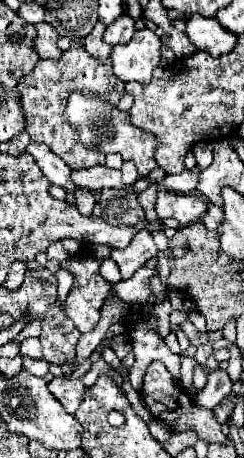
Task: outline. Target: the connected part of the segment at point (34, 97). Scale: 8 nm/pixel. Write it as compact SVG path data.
M73 43L71 49L61 55L61 59L57 59L57 61L41 59L29 75L25 75L17 81L21 105L23 105L25 119L27 119L25 131L29 133L33 143L45 143L71 169L89 169L89 167L101 165L101 163L105 163L105 153L99 153L95 147L93 149L85 147L79 139L79 133L69 125L69 121L63 113L65 113L69 95L75 91L79 91L83 95L95 95L95 97L103 99L105 103L109 103L111 107L115 107L125 91L123 85L125 83L113 75L109 61L99 63L85 51L85 47L81 43Z

